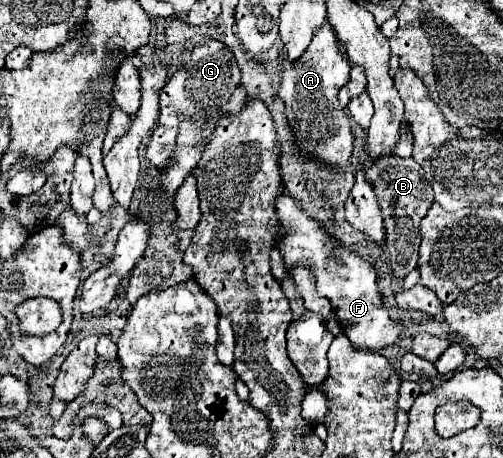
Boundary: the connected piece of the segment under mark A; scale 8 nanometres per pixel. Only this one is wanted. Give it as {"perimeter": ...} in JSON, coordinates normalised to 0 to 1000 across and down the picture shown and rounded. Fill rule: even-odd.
{"perimeter":[[[644,48],[632,74],[620,83],[612,109],[573,153],[561,157],[561,188],[553,210],[569,227],[569,253],[588,297],[596,328],[612,341],[644,349],[668,371],[684,371],[700,336],[696,253],[672,223],[676,192],[696,175],[696,135],[672,109],[672,83],[656,48]]]}

